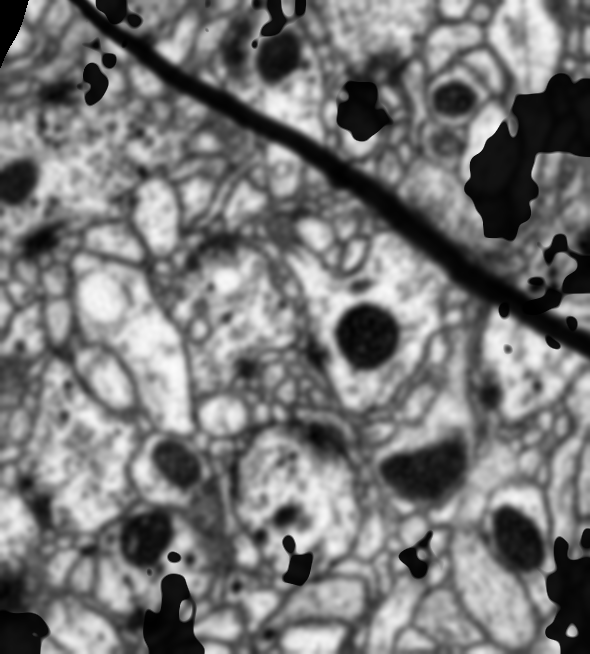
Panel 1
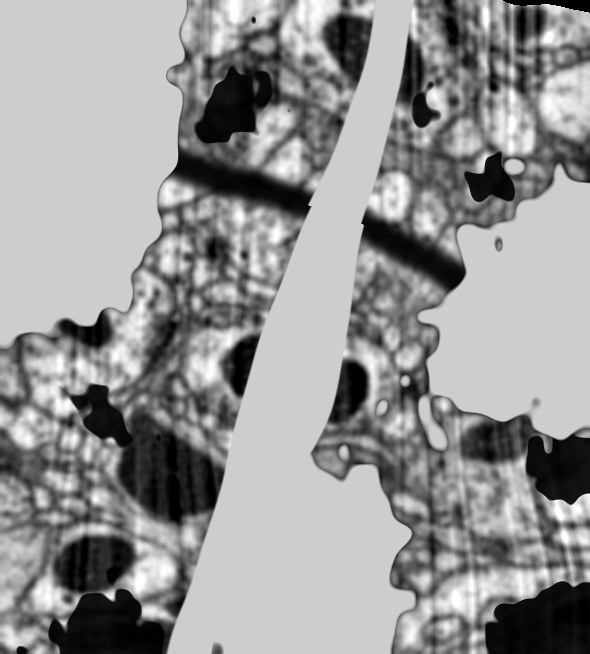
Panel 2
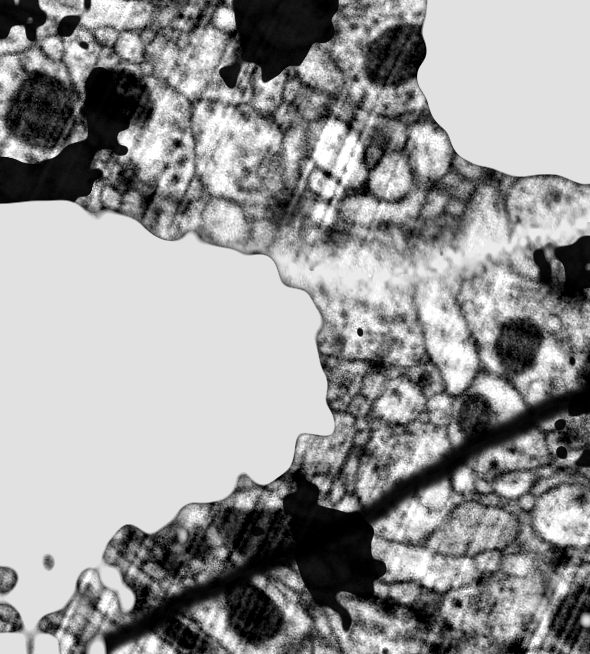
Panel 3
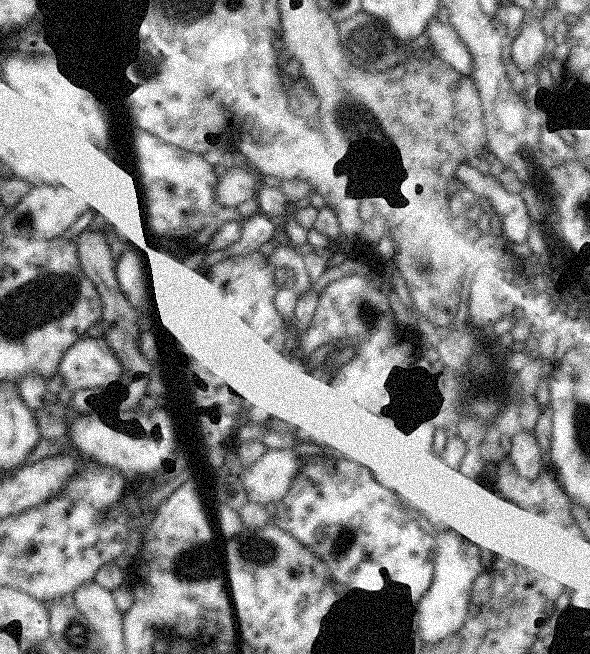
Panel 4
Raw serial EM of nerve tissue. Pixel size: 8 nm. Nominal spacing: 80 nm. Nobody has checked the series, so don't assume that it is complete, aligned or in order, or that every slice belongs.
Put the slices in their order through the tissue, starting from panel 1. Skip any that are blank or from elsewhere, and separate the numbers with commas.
1, 2, 3, 4

